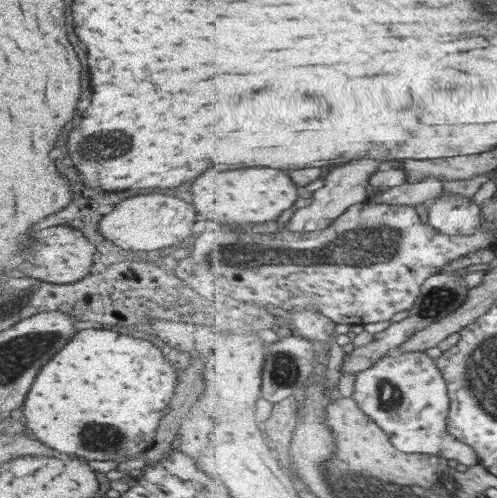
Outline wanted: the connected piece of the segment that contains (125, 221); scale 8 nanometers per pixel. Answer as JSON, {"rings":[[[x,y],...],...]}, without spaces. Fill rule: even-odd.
{"rings":[[[145,194],[137,198],[129,198],[113,206],[111,211],[101,217],[98,221],[97,232],[109,242],[116,244],[119,248],[127,251],[137,250],[161,250],[168,246],[181,244],[191,234],[191,222],[195,220],[195,208],[187,202],[181,202],[173,196],[163,196],[163,194]]]}

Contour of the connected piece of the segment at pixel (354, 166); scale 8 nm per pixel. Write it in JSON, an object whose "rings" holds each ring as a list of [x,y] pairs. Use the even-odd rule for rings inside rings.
{"rings":[[[361,158],[361,160],[349,162],[341,168],[333,168],[325,175],[324,186],[313,192],[312,203],[307,206],[298,205],[297,210],[289,219],[286,231],[296,233],[326,229],[334,223],[335,219],[346,214],[351,207],[368,202],[370,197],[367,193],[367,186],[369,186],[372,176],[381,168],[381,161],[381,159]]]}

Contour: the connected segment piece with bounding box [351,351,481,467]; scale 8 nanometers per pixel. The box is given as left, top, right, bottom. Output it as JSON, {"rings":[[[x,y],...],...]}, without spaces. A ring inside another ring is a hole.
{"rings":[[[424,351],[385,356],[356,375],[353,393],[358,406],[390,433],[393,444],[407,454],[419,453],[457,460],[468,467],[481,464],[478,452],[448,431],[450,390],[436,358]]]}

